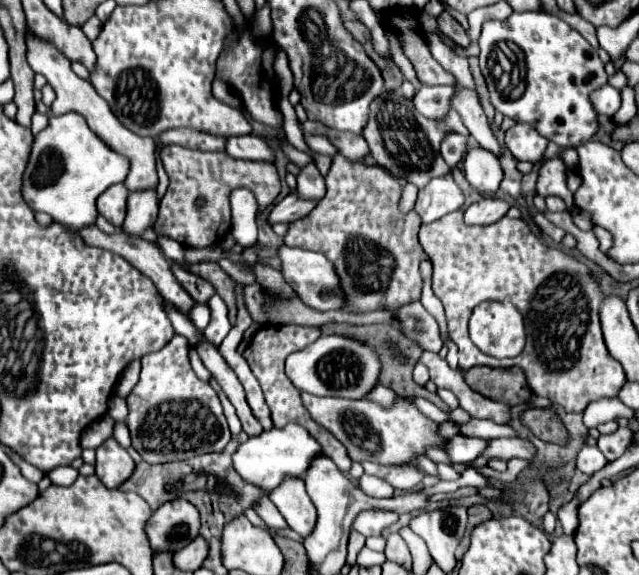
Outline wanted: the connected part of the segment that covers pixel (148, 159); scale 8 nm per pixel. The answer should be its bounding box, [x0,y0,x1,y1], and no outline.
[27,34,157,192]

